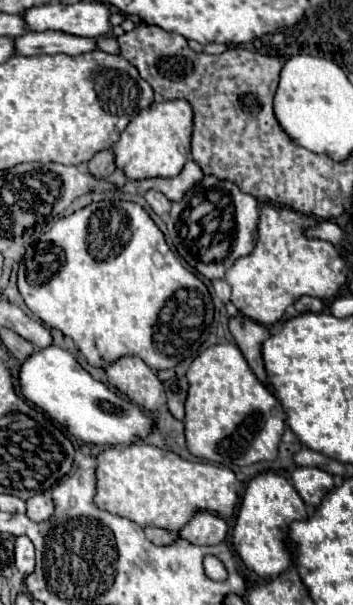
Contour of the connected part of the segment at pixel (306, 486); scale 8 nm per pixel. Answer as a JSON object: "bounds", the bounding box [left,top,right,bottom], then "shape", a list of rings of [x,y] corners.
{"bounds":[292,468,334,508],"shape":[[[296,468],[292,472],[292,484],[308,506],[318,508],[322,498],[334,488],[334,478],[320,468]]]}

